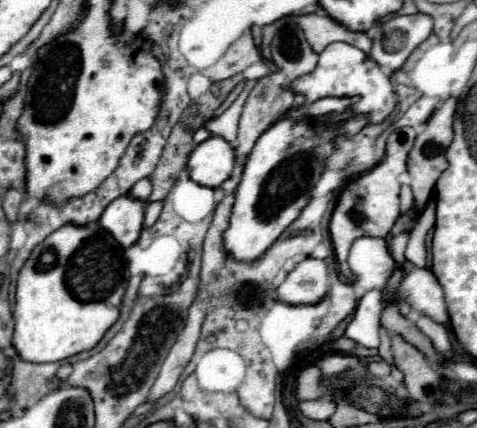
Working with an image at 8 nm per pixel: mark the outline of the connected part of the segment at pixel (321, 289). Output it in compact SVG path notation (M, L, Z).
M304 258L296 264L292 272L288 272L286 280L278 286L278 300L284 304L318 304L328 294L328 266L324 260L318 258Z

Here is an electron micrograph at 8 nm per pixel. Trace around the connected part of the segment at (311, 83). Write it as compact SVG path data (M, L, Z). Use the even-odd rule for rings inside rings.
M334 42L328 44L320 54L318 54L318 64L312 72L296 78L288 86L294 94L302 94L306 102L316 102L320 98L336 96L336 98L358 98L346 112L340 114L330 114L330 124L342 122L356 118L360 114L366 116L368 124L380 124L384 122L396 108L396 94L394 94L394 84L390 80L390 74L386 74L368 54L358 50L352 44L346 42Z

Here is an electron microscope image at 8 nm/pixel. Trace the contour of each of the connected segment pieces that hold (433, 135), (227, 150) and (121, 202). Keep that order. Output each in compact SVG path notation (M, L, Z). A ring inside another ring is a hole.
M448 98L444 100L436 112L428 118L428 122L422 126L422 130L418 132L418 138L408 154L408 160L406 160L406 166L410 166L410 178L412 178L412 192L414 192L414 210L416 212L422 212L428 198L430 198L430 192L438 180L438 176L448 168L448 162L446 162L446 150L452 142L452 122L454 122L454 112L456 112L456 98Z
M212 136L194 148L186 168L190 178L200 186L218 188L232 174L234 148L224 138Z
M128 194L120 196L100 216L100 228L108 230L108 234L112 234L112 238L116 238L122 248L130 248L142 232L144 208L144 202Z

